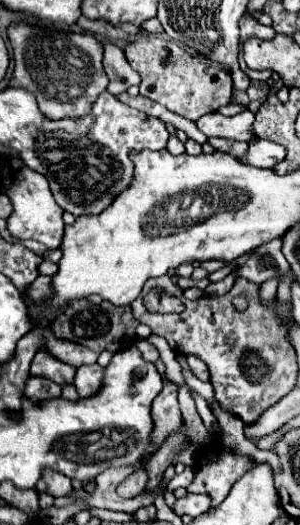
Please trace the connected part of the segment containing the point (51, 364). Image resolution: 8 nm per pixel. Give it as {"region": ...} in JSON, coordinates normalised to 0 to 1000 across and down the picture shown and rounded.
{"region":[[[130,667],[103,693],[103,716],[157,720],[197,735],[217,735],[217,731],[243,731],[250,701],[223,697],[217,690],[197,690],[190,682],[170,682],[157,667]]]}

